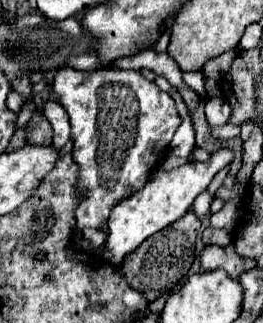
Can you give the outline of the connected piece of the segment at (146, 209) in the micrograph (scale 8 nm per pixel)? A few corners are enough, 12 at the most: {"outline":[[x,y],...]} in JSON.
{"outline":[[231,164],[155,170],[109,216],[107,260],[119,264],[145,238],[179,220]]}

